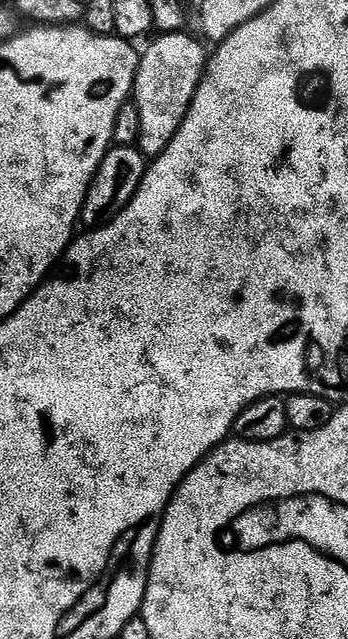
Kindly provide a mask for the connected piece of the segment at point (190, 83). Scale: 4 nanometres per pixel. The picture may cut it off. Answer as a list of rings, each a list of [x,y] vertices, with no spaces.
[[[164,31],[159,35],[161,37],[157,41],[147,42],[148,50],[145,48],[141,52],[134,90],[138,113],[142,115],[138,144],[149,159],[155,159],[159,153],[166,151],[178,127],[182,127],[210,56],[209,50],[204,50],[205,42],[199,36],[191,37],[188,31]]]

